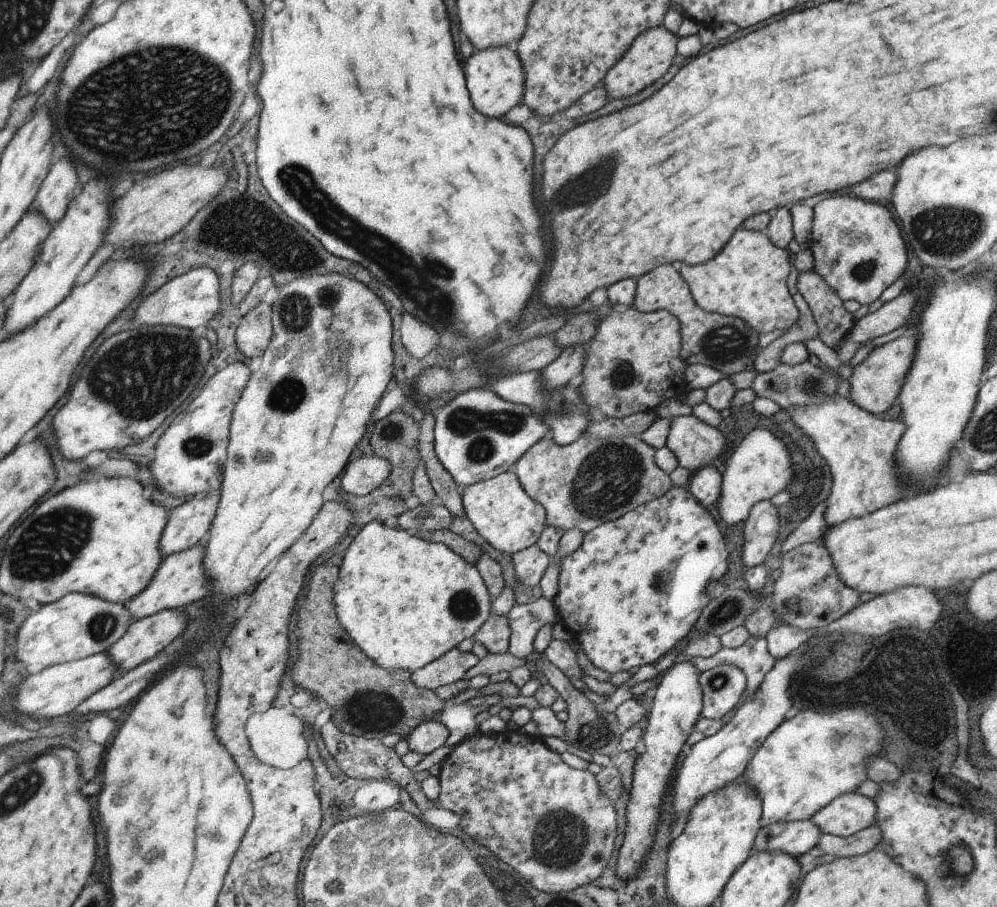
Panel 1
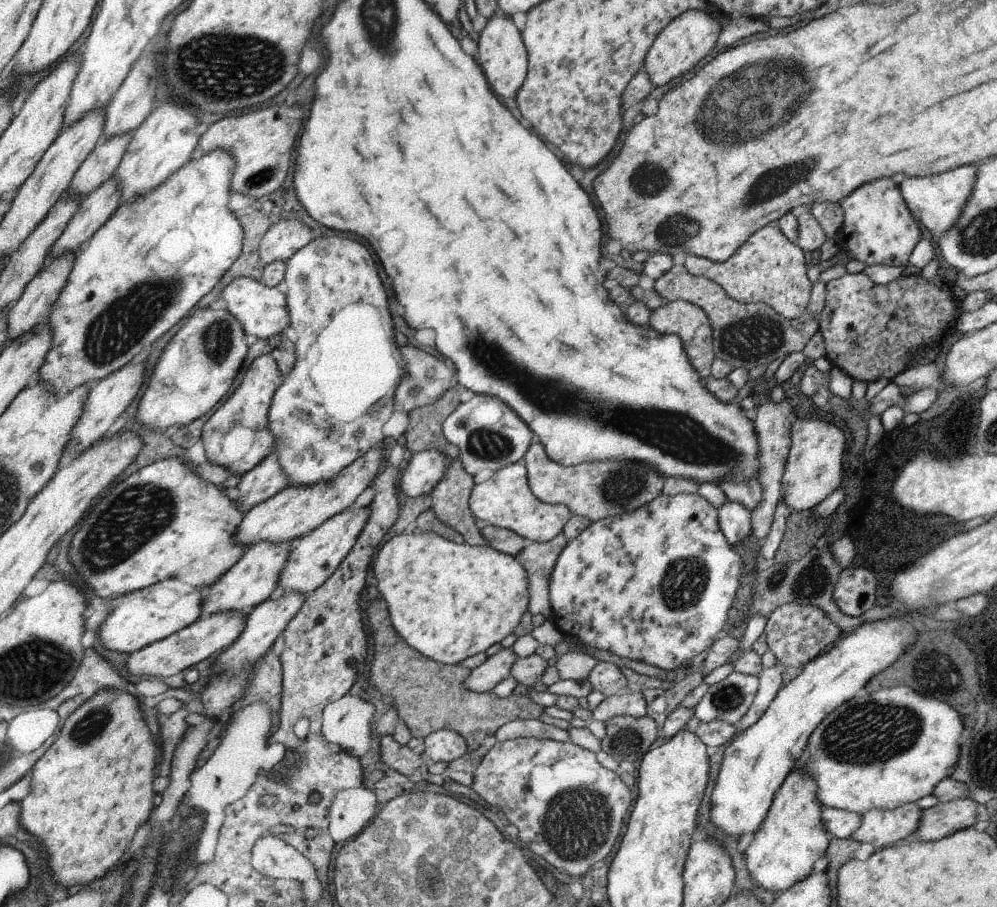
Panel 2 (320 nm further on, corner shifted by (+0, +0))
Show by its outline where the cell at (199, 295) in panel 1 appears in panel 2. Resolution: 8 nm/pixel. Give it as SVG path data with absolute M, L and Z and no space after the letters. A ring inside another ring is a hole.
M240 277L224 287L221 297L228 309L245 328L245 333L252 338L265 338L270 341L283 332L288 332L291 322L291 311L287 305L287 294L278 287L269 287L261 280Z

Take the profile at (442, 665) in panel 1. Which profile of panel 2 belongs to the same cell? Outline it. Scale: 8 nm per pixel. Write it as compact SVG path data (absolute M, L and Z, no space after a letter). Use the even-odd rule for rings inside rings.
M512 648L500 649L494 656L488 657L484 664L471 670L471 675L462 685L476 689L477 692L490 692L499 682L511 675L511 668L517 657Z

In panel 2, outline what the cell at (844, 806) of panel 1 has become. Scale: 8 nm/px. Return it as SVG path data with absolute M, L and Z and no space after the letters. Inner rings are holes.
M912 803L892 810L864 811L860 828L850 838L859 844L868 842L876 850L895 845L912 838L917 832L923 810L917 803Z

